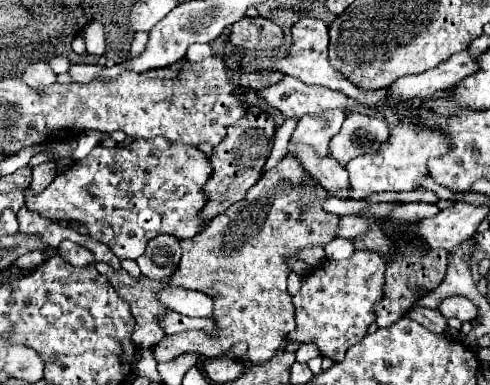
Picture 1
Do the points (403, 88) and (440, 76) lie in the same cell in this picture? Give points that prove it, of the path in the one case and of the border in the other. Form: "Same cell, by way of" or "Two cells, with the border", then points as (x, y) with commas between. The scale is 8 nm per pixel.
Same cell, by way of (422, 85)

